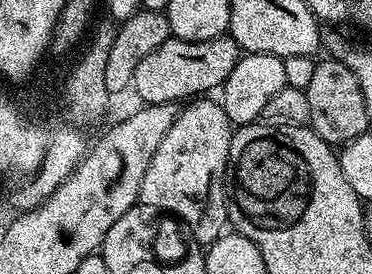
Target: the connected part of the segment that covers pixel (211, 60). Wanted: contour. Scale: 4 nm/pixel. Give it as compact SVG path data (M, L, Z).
M229 35L207 41L171 39L160 43L156 51L151 51L137 65L132 89L138 92L139 102L148 105L182 103L209 94L206 93L209 89L217 90L222 86L228 75L232 75L232 67L236 67L239 56L238 45Z

